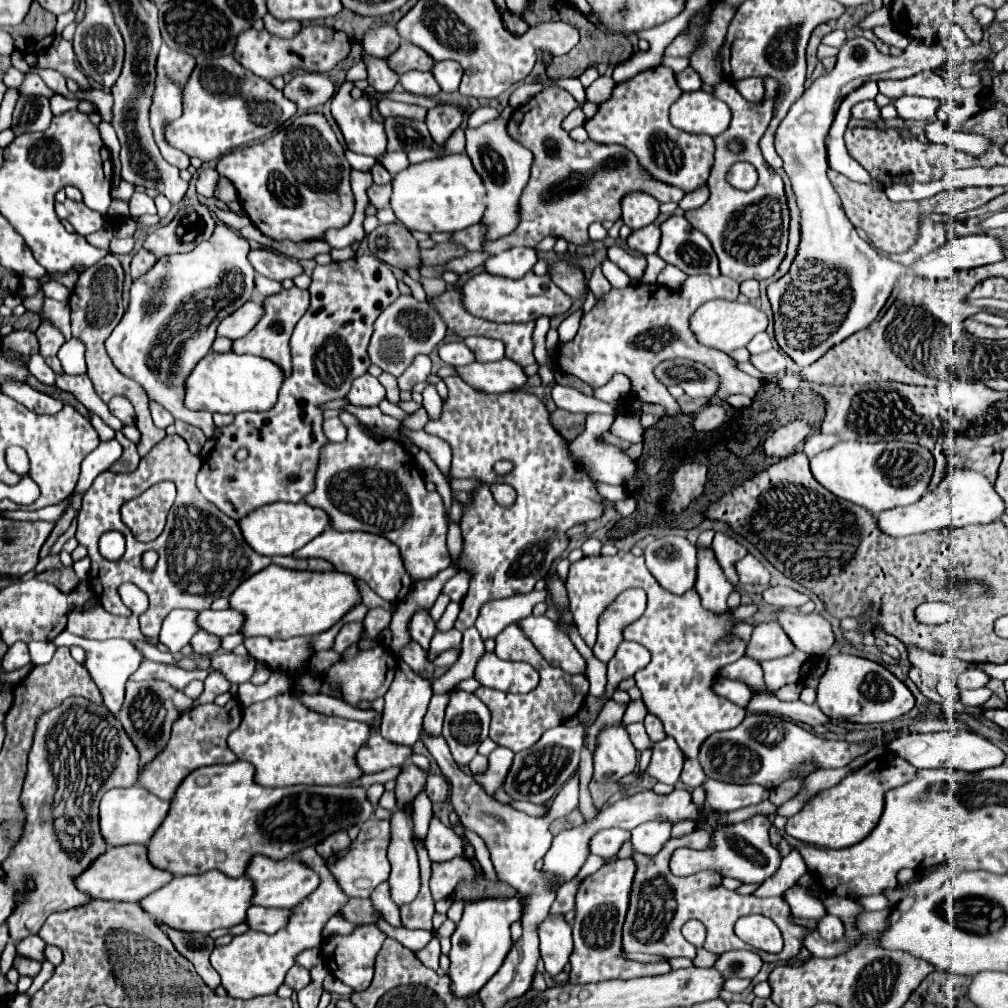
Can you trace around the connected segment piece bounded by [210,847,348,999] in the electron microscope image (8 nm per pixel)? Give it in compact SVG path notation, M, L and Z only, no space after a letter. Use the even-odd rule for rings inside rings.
M304 847L294 857L306 863L308 867L312 867L314 871L318 871L322 881L320 881L320 887L296 907L296 913L290 919L290 923L274 935L266 935L260 931L248 931L248 933L236 935L232 943L216 947L210 955L212 967L222 977L222 987L234 999L252 999L258 995L276 993L278 987L284 983L288 969L296 963L296 955L306 949L322 945L322 927L348 901L348 895L344 895L340 885L336 885L336 879L334 875L330 875L326 861L316 853L314 847Z

